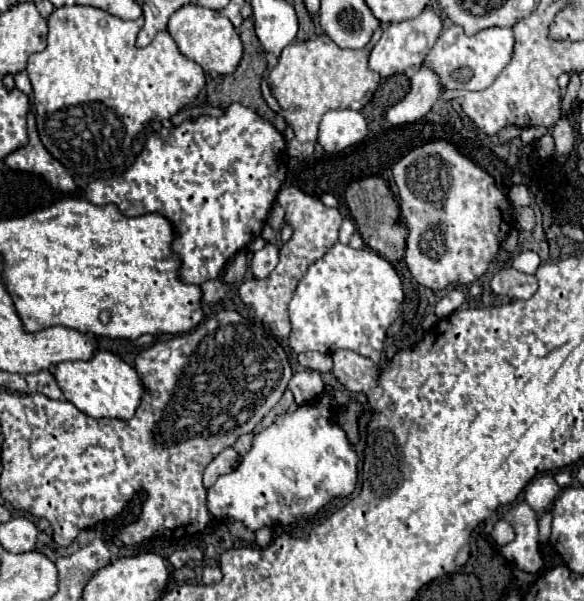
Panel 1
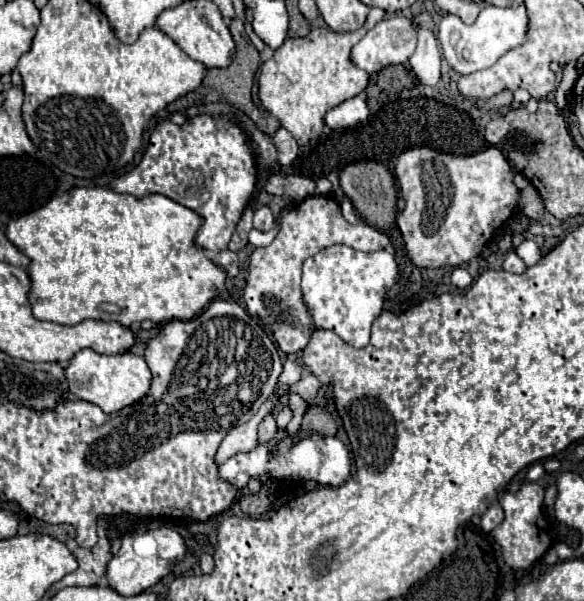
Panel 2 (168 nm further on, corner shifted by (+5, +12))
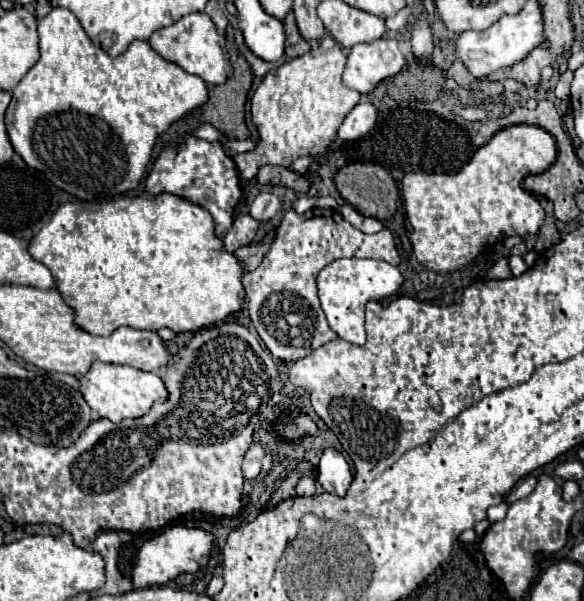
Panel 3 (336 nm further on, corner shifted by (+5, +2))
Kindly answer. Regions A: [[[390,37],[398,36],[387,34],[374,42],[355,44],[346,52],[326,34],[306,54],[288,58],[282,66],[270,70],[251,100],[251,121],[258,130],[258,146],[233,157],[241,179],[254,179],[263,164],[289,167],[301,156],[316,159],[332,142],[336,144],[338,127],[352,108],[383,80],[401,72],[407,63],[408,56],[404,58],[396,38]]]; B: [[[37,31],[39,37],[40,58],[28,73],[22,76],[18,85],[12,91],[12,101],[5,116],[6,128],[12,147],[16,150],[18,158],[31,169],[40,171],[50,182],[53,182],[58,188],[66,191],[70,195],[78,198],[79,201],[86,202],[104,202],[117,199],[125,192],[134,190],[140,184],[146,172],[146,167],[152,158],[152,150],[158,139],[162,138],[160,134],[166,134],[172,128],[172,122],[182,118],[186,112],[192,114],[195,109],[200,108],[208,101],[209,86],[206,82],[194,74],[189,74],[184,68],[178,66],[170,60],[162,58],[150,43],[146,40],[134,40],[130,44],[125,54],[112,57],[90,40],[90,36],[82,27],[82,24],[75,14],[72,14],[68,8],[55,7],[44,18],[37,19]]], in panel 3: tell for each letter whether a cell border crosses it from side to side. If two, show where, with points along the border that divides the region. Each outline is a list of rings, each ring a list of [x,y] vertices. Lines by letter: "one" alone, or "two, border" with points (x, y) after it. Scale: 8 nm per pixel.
A: two, border (347, 52), (341, 79), (348, 87), (359, 91), (364, 97)
B: one

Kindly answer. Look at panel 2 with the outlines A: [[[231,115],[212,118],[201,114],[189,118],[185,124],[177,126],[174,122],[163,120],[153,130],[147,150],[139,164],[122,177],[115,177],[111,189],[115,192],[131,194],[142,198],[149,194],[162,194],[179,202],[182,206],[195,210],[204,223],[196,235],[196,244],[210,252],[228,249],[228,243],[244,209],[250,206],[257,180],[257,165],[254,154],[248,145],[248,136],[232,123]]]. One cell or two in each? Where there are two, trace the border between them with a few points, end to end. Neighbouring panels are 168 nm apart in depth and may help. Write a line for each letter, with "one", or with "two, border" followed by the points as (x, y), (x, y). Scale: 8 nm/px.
A: one

